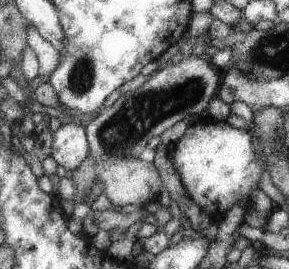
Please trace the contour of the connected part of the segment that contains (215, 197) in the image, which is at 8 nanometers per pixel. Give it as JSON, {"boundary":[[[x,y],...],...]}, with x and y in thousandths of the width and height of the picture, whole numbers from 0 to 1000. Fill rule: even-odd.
{"boundary":[[[782,450],[661,454],[602,528],[592,602],[644,721],[740,829],[820,751],[862,766],[862,725],[893,699],[893,665],[920,610],[886,591],[872,491],[799,472]]]}

